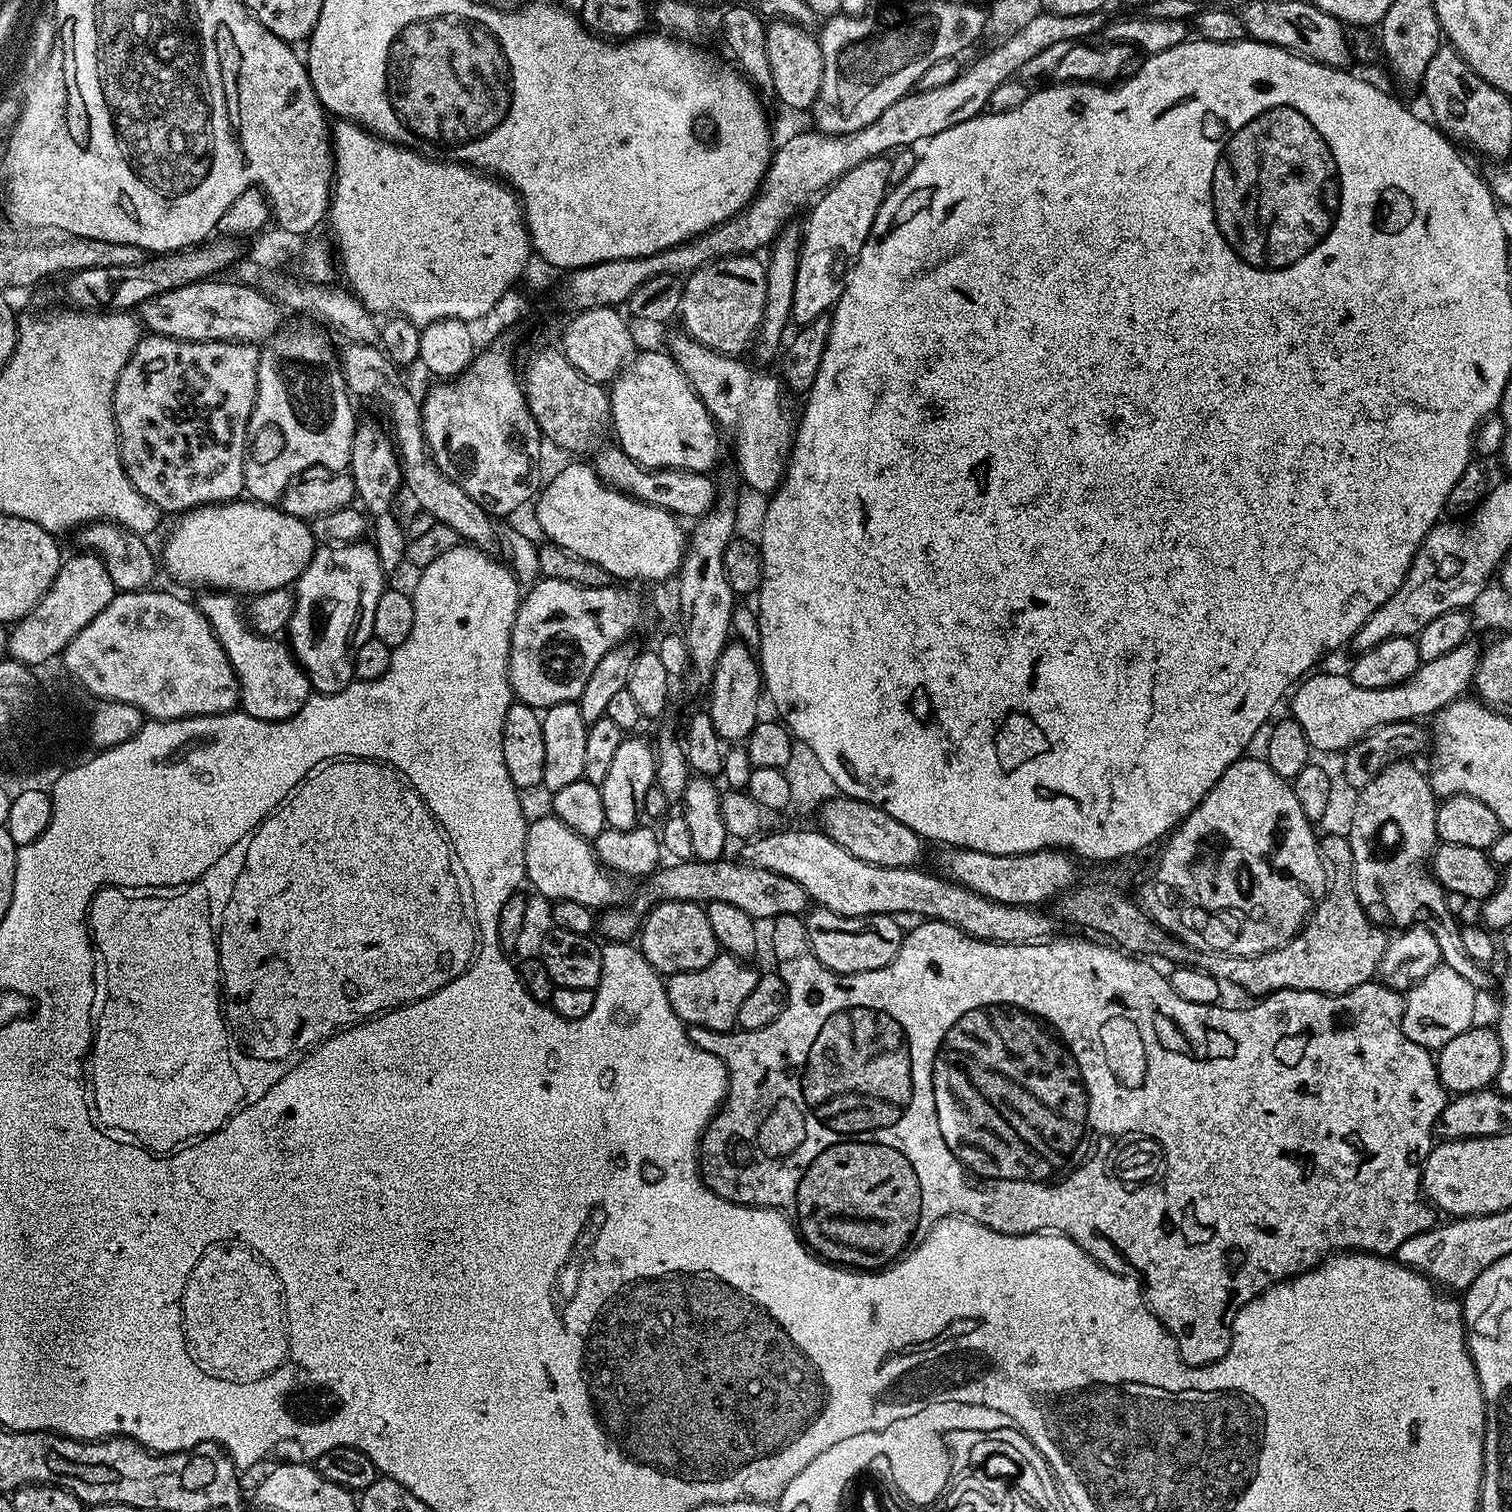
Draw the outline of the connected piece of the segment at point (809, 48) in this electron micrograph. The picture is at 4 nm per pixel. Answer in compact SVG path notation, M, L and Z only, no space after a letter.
M773 19L766 30L766 58L770 58L772 92L788 108L811 109L822 86L822 46L809 29L789 20Z

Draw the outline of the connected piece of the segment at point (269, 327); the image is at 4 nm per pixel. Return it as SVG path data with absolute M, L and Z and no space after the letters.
M226 278L199 280L152 296L138 309L141 325L153 336L175 340L235 340L255 345L269 340L282 324L276 301L259 287L222 279Z

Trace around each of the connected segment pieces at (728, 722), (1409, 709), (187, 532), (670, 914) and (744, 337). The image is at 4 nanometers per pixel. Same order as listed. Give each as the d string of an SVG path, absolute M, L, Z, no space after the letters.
M730 642L722 650L718 658L718 666L712 671L712 682L710 693L712 697L708 700L706 711L708 717L712 719L712 725L717 734L720 735L721 741L724 742L744 742L750 733L752 727L758 722L760 712L760 696L762 700L762 677L760 675L760 665L753 649L743 642Z
M1472 643L1454 646L1450 654L1442 654L1442 658L1434 658L1434 662L1421 664L1414 674L1410 674L1410 678L1385 688L1363 688L1355 684L1348 674L1335 676L1332 672L1320 671L1309 674L1295 685L1291 693L1291 719L1302 726L1309 749L1343 753L1351 744L1358 743L1383 724L1420 722L1425 719L1423 716L1435 717L1447 704L1461 699L1467 688L1469 691L1482 651L1481 645Z
M251 498L230 500L226 504L203 504L179 517L176 529L164 544L162 568L180 584L197 584L200 590L219 590L241 594L269 592L295 585L300 575L310 566L310 558L316 553L318 542L314 538L309 521L287 516L279 507L257 504Z
M665 900L657 905L649 916L643 917L638 932L638 947L646 962L665 977L710 966L718 954L718 945L707 911L694 900Z
M752 254L723 256L720 260L711 260L709 264L704 264L697 272L691 273L684 280L684 293L678 320L679 323L684 323L683 331L687 335L700 344L725 354L740 354L747 344L749 347L753 343L766 302L766 268L761 261L759 264L756 259L757 257Z

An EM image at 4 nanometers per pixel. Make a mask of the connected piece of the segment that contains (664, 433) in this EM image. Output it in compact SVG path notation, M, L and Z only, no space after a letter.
M667 351L644 352L633 355L624 371L610 385L612 401L611 431L616 432L615 443L634 462L644 468L681 468L687 472L711 473L720 452L716 437L718 425L690 386L686 374Z

